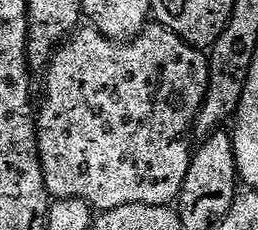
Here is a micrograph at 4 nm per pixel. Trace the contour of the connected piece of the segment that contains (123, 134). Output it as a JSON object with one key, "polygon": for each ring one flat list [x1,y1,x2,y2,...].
{"polygon":[[158,23,148,24,142,33,129,41,110,41,105,35,98,33,94,27,86,28,75,29,54,50,50,64,45,70,47,94,43,97,43,106,40,109,38,106,37,109,36,139,47,192,52,198,60,201,73,199,84,201,95,211,125,207,126,204,170,206,179,199,179,192,182,184,185,183,186,172,189,171,193,156,192,150,187,150,187,132,193,129,193,122,198,118,199,109,207,94,207,84,211,74,208,54,189,44,188,41,180,39,173,31,169,31,164,25]]}

